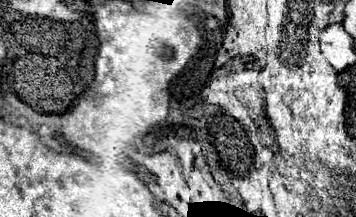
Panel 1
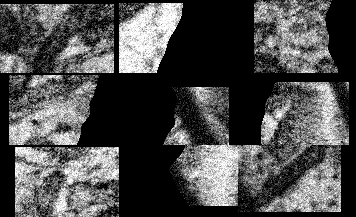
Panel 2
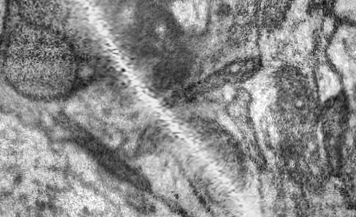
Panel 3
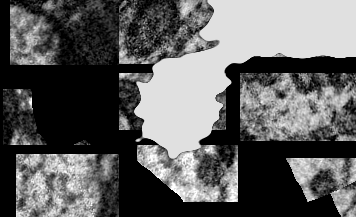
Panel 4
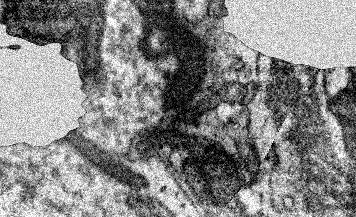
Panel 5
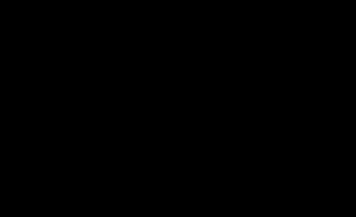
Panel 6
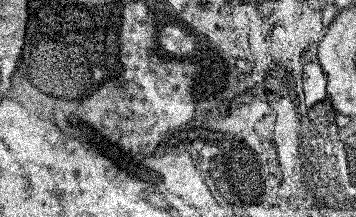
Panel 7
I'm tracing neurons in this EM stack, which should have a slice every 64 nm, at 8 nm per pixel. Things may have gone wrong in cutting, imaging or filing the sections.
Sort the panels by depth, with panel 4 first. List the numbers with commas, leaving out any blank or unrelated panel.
4, 3, 7, 5, 2, 1

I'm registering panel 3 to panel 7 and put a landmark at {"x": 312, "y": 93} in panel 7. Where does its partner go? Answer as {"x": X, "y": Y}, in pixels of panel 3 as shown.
{"x": 327, "y": 86}

